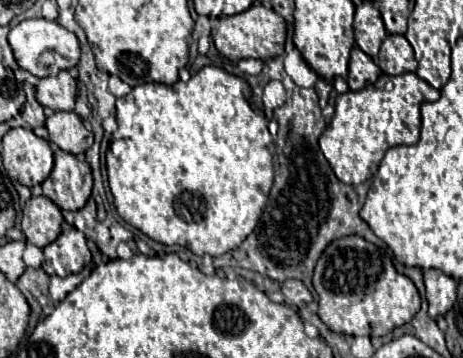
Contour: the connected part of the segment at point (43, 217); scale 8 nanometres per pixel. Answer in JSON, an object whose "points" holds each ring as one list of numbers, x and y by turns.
{"points":[[32,197,22,209,22,233,26,241,44,249,60,235,62,211,48,197]]}

